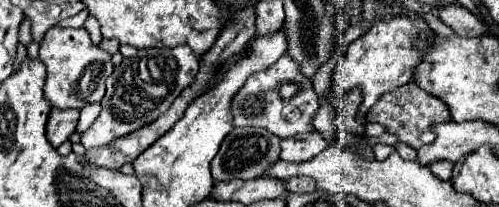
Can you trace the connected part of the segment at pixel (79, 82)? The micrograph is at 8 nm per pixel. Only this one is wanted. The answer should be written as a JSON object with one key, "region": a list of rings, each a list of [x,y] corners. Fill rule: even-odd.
{"region":[[[51,27],[43,41],[39,41],[39,57],[47,67],[47,79],[45,79],[45,97],[47,101],[57,109],[83,109],[85,105],[99,103],[105,95],[105,79],[113,73],[111,55],[103,49],[99,49],[87,29],[61,29]],[[87,69],[87,77],[83,77]]]}

